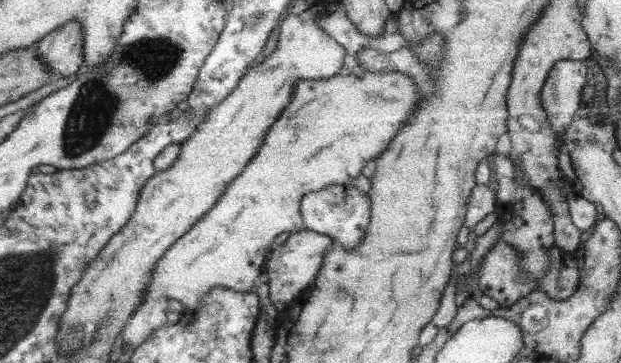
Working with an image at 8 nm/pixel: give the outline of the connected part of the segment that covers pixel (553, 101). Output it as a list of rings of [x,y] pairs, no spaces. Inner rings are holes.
[[[582,60],[556,61],[540,89],[540,104],[559,145],[565,126],[579,105],[581,88],[589,69]]]

